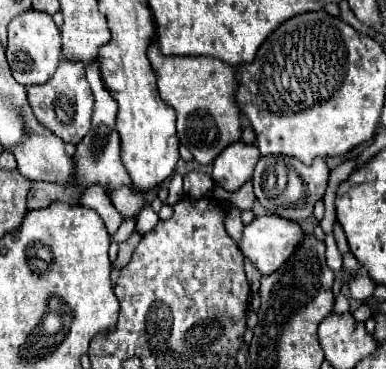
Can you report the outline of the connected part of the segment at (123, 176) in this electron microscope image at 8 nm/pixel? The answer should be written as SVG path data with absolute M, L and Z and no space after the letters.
M98 61L88 63L86 65L86 79L94 91L94 119L92 119L92 129L90 133L82 139L82 143L76 145L76 155L74 161L78 163L78 175L82 175L82 179L86 179L86 189L92 183L102 183L104 187L122 187L122 185L132 185L128 171L124 169L122 161L120 161L120 135L116 131L116 113L118 113L118 103L112 99L110 91L106 89L102 75L100 75L100 67Z

